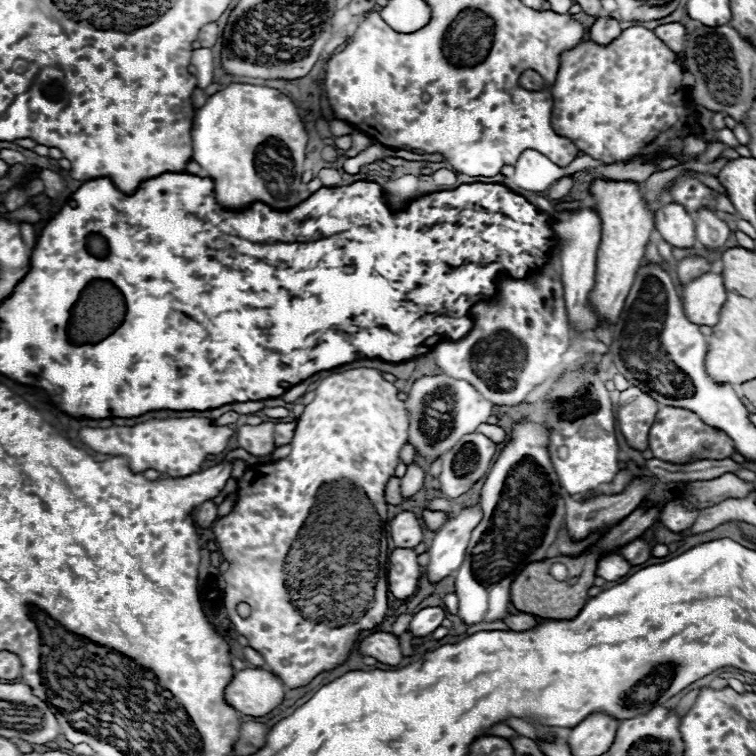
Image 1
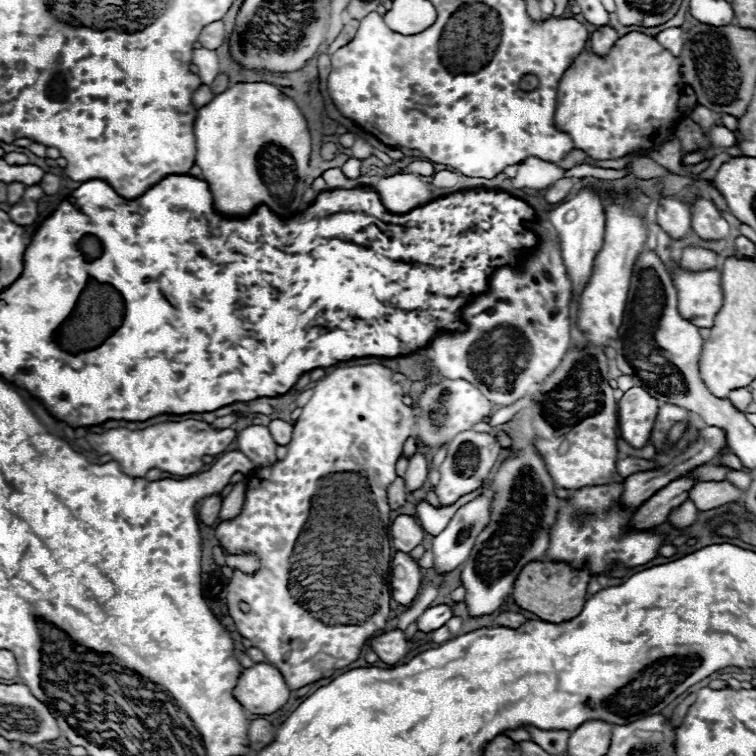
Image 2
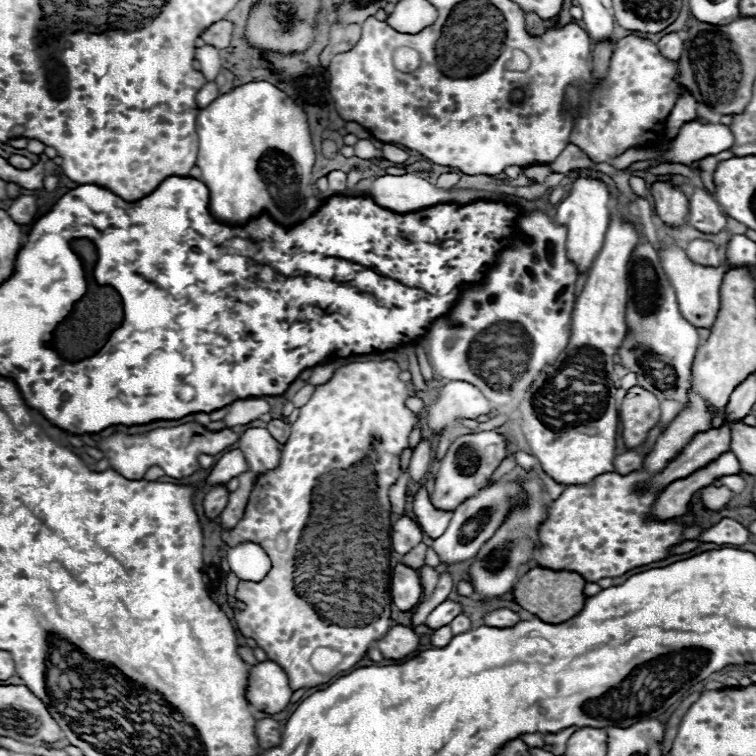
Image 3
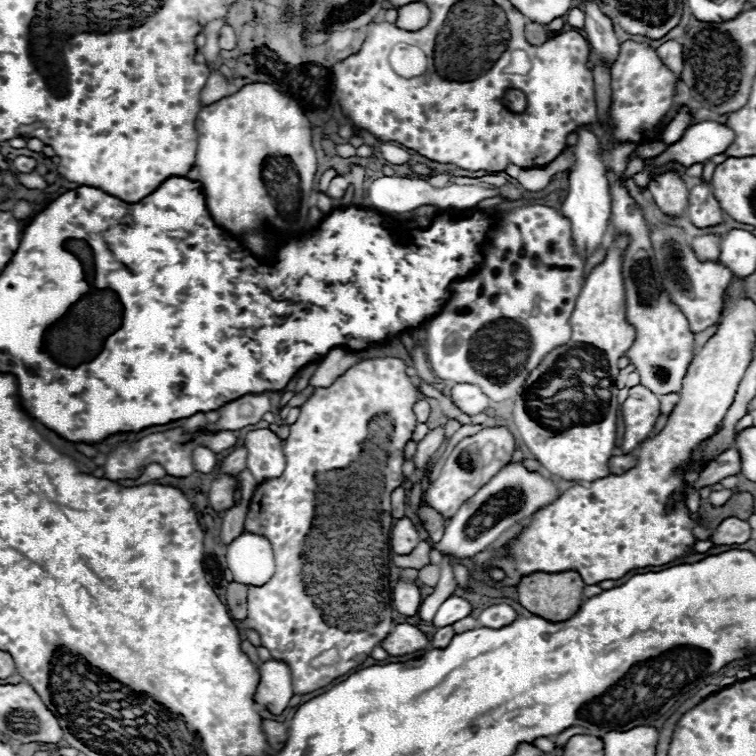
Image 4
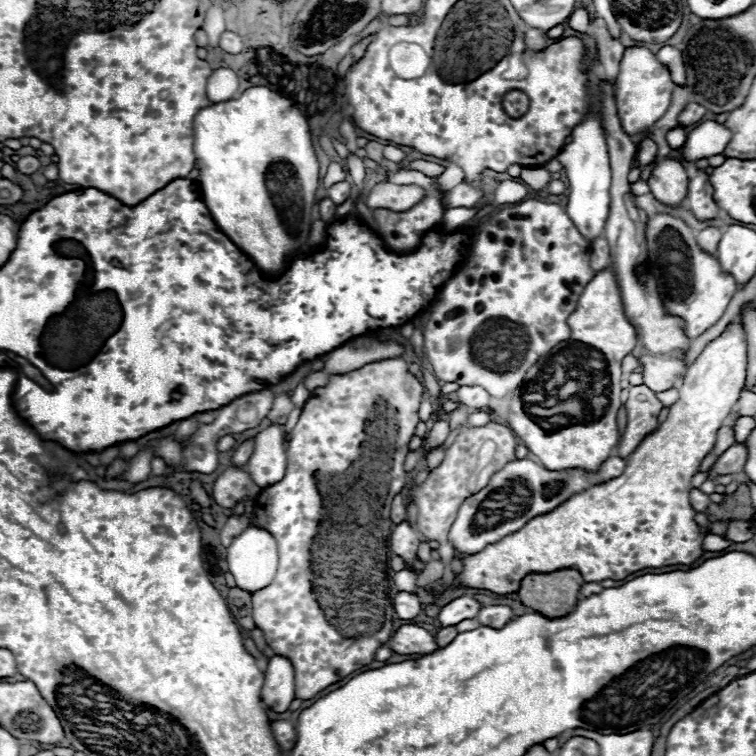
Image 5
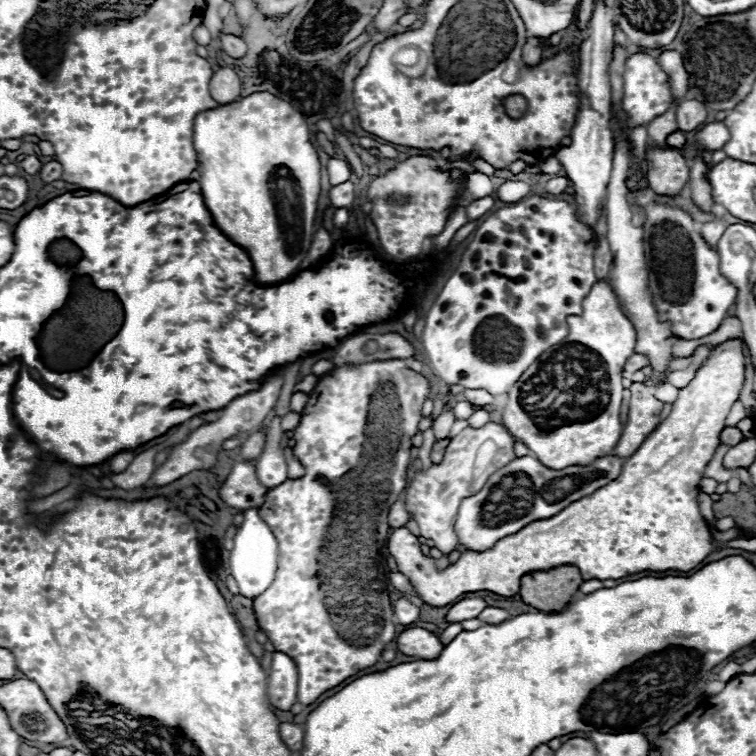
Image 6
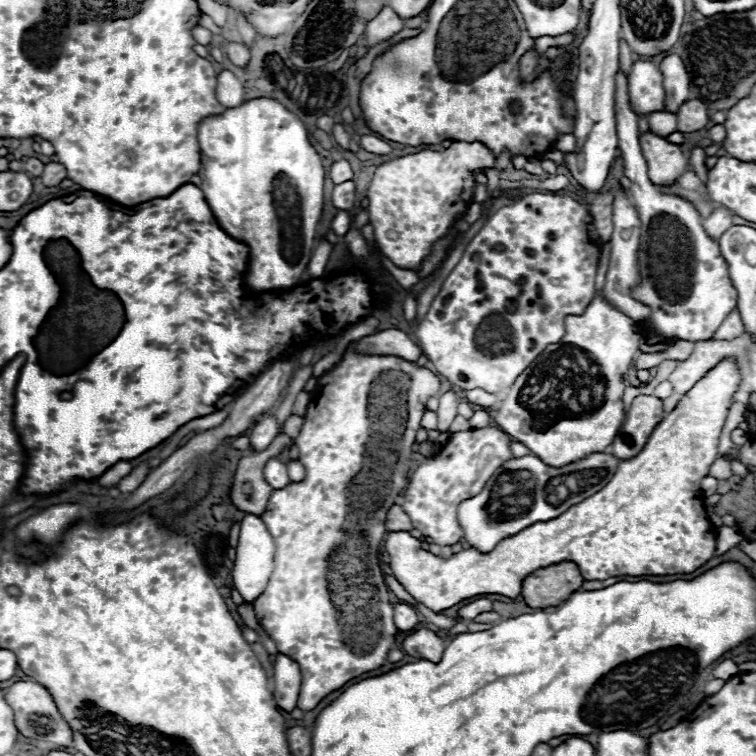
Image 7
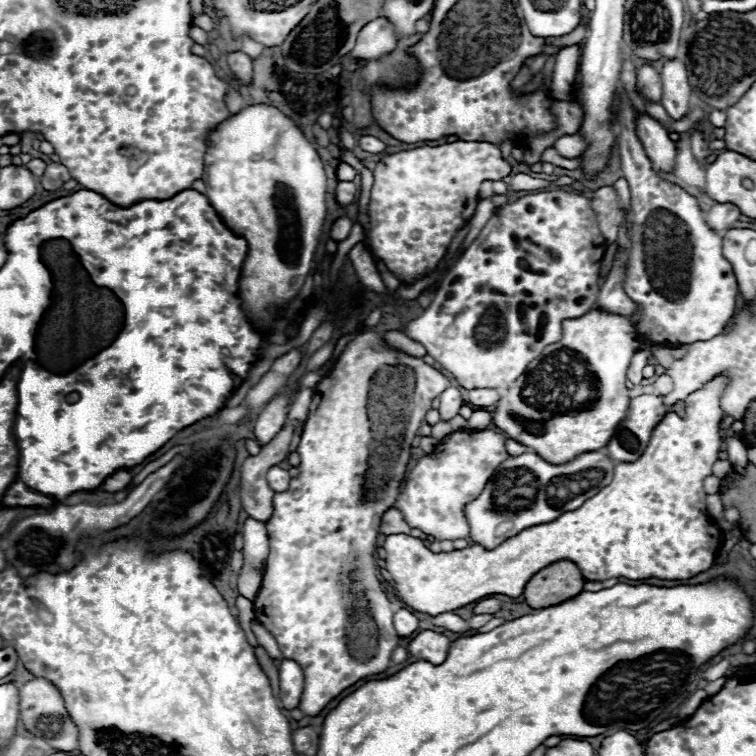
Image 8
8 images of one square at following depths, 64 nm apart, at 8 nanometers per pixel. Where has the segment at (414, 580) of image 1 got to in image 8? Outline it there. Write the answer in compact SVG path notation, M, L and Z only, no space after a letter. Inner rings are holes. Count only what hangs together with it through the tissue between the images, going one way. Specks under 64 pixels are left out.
M400 608L396 614L394 614L394 628L398 632L398 636L406 638L406 636L412 636L416 630L418 630L418 616L414 612L410 612L408 608Z

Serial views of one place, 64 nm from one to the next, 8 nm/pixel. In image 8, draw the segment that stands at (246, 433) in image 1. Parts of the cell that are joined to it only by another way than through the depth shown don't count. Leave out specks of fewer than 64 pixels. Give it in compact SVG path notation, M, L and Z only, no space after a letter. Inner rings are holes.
M280 466L270 468L266 478L268 478L268 484L274 492L286 492L288 486L290 486L290 474L288 474L288 470L284 470Z

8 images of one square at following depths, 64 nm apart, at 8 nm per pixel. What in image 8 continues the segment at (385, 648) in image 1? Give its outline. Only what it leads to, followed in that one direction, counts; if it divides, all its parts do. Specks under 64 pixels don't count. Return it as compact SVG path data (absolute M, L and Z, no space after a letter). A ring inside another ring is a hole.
M422 630L410 640L408 652L420 660L426 660L426 662L432 662L434 666L438 666L446 660L450 644L452 642L444 634L438 634L432 630Z

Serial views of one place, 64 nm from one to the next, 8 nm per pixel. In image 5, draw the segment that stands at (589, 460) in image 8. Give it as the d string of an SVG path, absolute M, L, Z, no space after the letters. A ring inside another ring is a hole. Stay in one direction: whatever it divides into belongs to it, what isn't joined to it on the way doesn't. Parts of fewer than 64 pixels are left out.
M620 456L606 458L606 462L602 462L602 466L596 472L584 472L584 470L552 472L530 458L508 462L502 470L498 470L490 478L486 488L482 488L478 494L462 502L448 538L452 540L454 548L460 554L476 554L484 550L488 544L494 544L500 538L520 530L530 518L542 516L558 508L570 496L580 494L582 490L588 490L590 486L618 478L624 472L624 468L626 468L626 460Z

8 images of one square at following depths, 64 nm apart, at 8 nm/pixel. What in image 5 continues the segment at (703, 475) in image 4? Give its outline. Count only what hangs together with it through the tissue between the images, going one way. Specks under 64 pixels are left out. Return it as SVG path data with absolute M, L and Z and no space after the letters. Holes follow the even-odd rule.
M734 444L730 446L714 464L714 470L710 474L710 478L714 478L716 474L734 474L734 472L742 472L744 464L748 460L748 448L744 444Z

